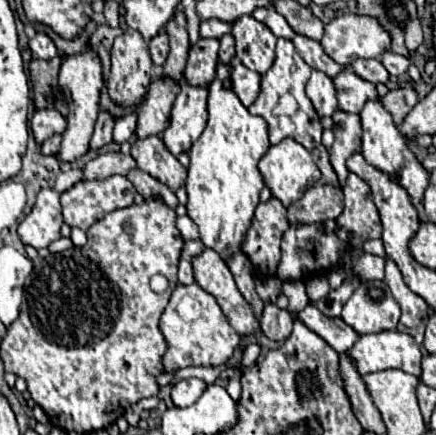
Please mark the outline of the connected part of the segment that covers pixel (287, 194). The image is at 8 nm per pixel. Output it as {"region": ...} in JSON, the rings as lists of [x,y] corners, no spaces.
{"region":[[[286,138],[286,140],[282,140],[280,144],[270,146],[270,150],[268,150],[268,152],[264,154],[264,158],[260,160],[258,168],[260,168],[262,176],[264,176],[266,186],[268,186],[270,192],[272,192],[272,196],[278,198],[284,206],[290,206],[290,204],[294,204],[296,200],[300,200],[302,194],[320,180],[320,170],[318,170],[318,166],[314,164],[312,154],[310,154],[302,144],[298,144],[294,138]]]}

